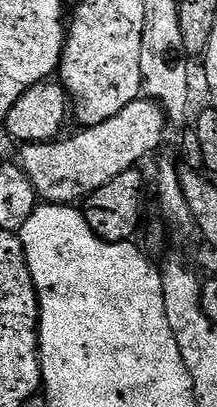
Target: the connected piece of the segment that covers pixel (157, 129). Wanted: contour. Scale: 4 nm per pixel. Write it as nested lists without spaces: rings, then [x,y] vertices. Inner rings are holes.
[[[142,97],[131,101],[127,109],[119,109],[115,117],[94,127],[78,130],[79,133],[74,139],[61,137],[48,143],[24,144],[20,148],[19,165],[25,170],[31,183],[35,185],[38,200],[62,205],[77,205],[88,199],[91,193],[95,193],[95,189],[103,189],[103,185],[107,185],[111,177],[119,177],[119,173],[134,170],[140,159],[147,158],[160,145],[161,138],[165,135],[165,123],[167,124],[167,116],[161,104],[154,103],[148,97]]]

